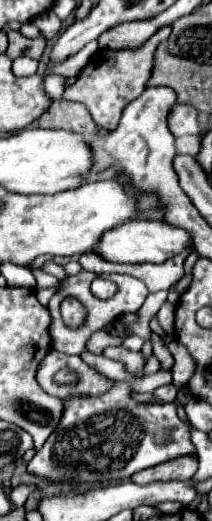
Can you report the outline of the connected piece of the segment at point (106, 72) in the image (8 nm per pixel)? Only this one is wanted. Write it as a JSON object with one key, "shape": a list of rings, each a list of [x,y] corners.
{"shape":[[[165,25],[165,27],[159,27],[137,49],[101,49],[101,51],[97,51],[91,57],[91,61],[81,69],[81,73],[77,75],[77,81],[65,89],[63,97],[85,103],[89,113],[93,115],[95,123],[101,125],[103,129],[113,131],[121,119],[123,107],[127,107],[127,103],[131,103],[145,91],[147,81],[151,77],[151,69],[153,69],[155,49],[161,41],[165,41],[169,37],[169,33],[171,33],[171,25]]]}

